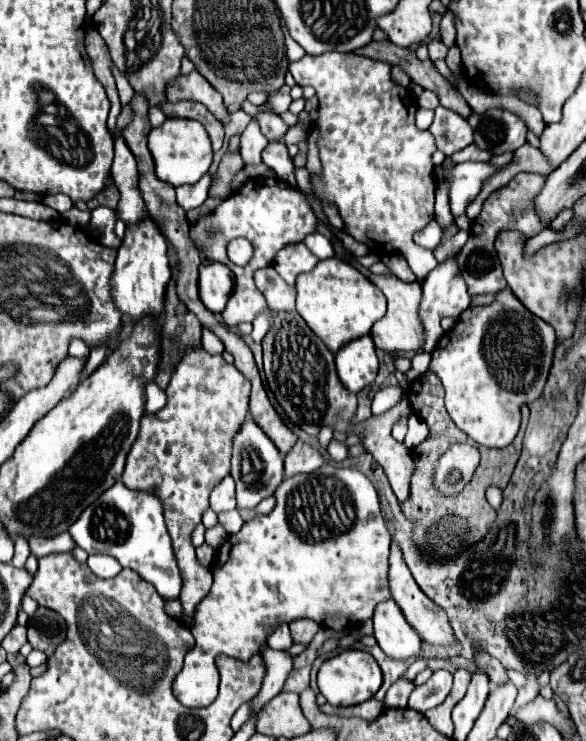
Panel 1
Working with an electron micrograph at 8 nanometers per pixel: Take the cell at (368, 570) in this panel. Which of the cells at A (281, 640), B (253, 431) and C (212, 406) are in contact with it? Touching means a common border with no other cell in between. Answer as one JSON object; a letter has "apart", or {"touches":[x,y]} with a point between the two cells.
{"A":{"touches":[273,630]},"B":{"touches":[278,485]},"C":{"touches":[202,598]}}

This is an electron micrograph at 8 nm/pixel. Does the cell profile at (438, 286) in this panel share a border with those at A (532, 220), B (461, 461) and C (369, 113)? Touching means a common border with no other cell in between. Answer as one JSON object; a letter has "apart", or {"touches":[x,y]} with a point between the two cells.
{"A":{"touches":[463,277]},"B":"apart","C":{"touches":[431,271]}}

